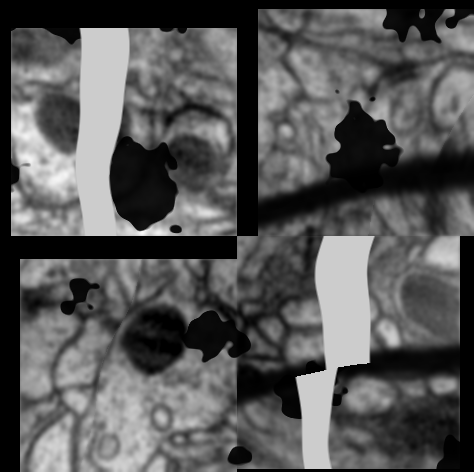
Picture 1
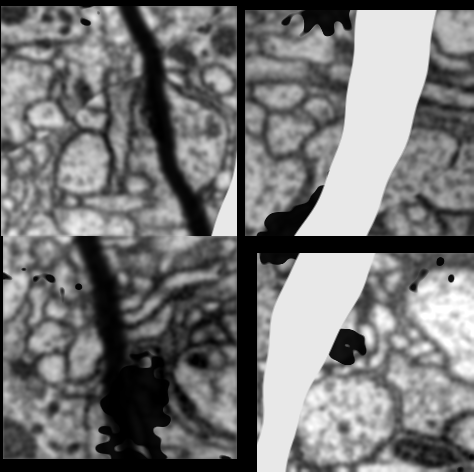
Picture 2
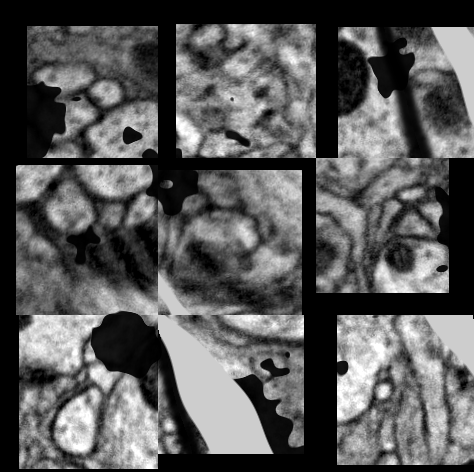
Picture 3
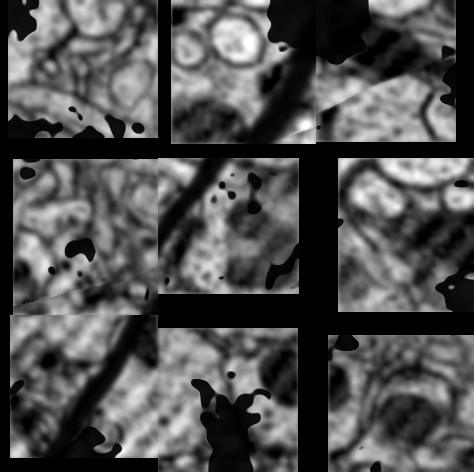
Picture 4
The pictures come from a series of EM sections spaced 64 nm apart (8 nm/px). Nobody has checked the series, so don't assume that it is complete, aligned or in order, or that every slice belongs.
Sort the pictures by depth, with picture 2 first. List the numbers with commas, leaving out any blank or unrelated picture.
2, 3, 1, 4

